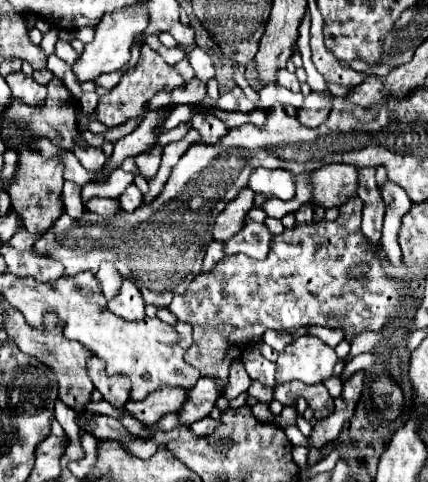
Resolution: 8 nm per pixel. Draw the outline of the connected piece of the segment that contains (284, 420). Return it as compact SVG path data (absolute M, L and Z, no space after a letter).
M285 407L282 412L275 417L275 422L282 426L282 427L287 427L291 425L295 425L295 415L297 411L293 407Z

